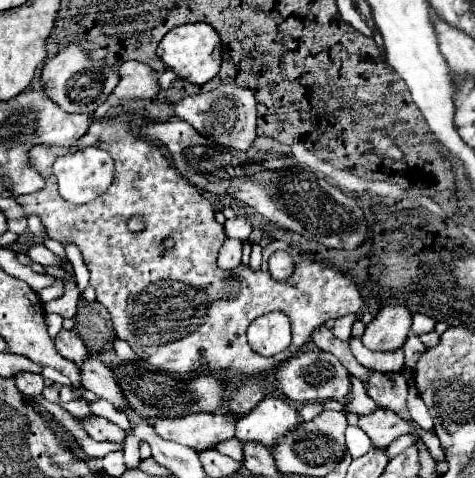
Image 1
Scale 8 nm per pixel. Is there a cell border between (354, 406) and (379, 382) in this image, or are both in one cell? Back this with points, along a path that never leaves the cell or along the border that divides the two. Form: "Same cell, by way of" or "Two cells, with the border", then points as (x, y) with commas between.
Two cells, with the border (364, 382), (367, 395), (369, 395), (369, 397), (371, 397), (371, 399), (373, 399), (373, 401), (375, 401), (375, 403), (378, 406)

